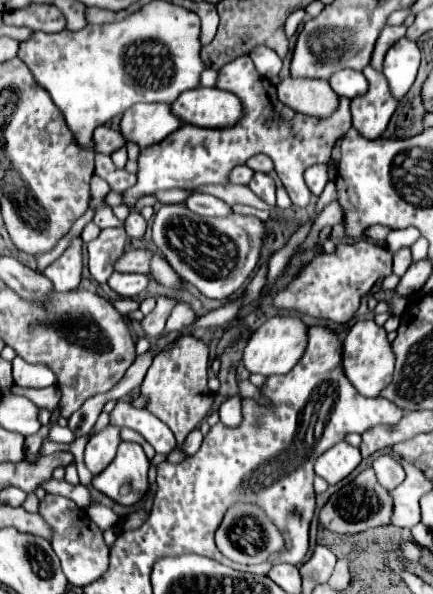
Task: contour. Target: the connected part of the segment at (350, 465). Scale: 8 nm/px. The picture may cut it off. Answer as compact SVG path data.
M340 441L338 445L334 445L324 455L318 457L314 469L316 469L318 477L328 481L328 485L336 485L344 477L348 477L360 465L360 461L362 461L360 451L356 447Z

